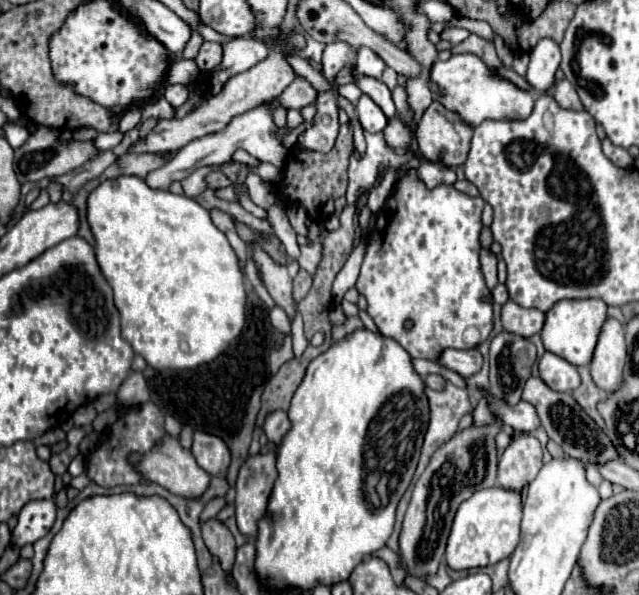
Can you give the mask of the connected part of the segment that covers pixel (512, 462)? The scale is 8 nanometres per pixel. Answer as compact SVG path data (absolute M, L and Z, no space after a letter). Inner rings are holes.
M513 437L511 445L503 453L497 471L497 485L521 491L525 483L531 483L539 473L541 445L535 437Z

